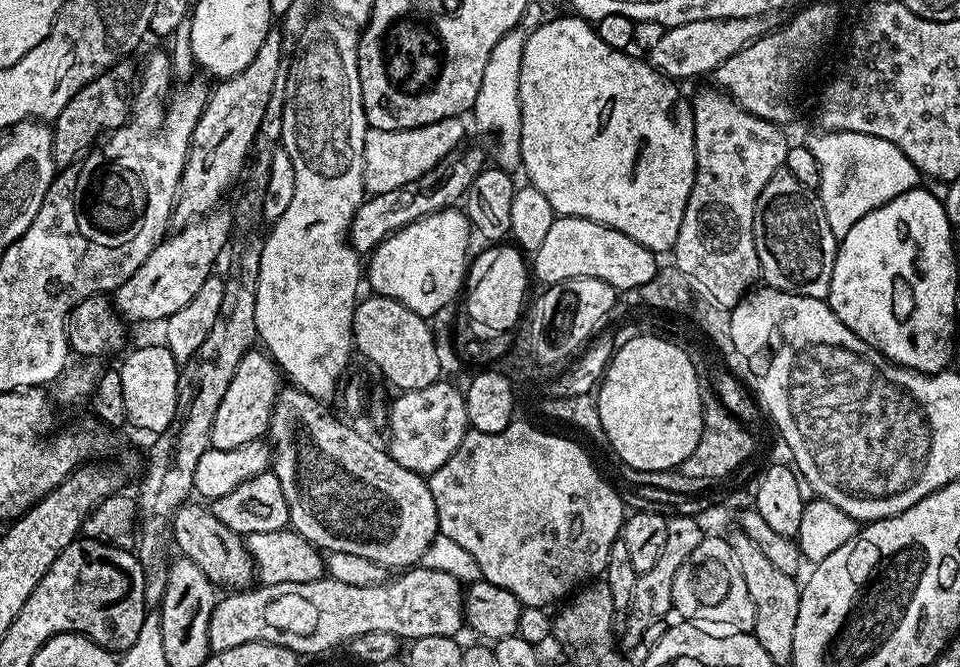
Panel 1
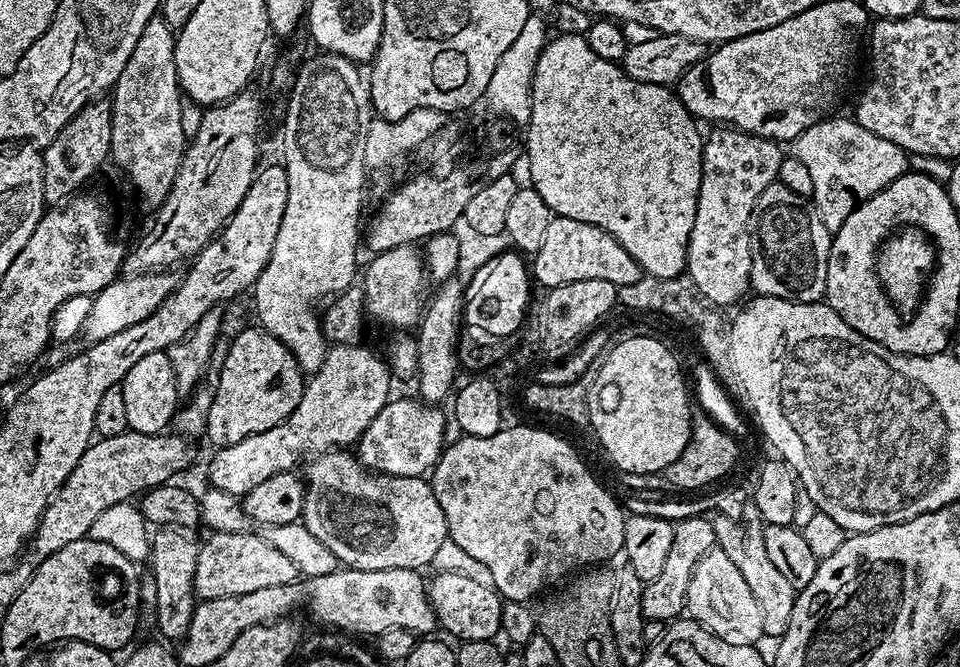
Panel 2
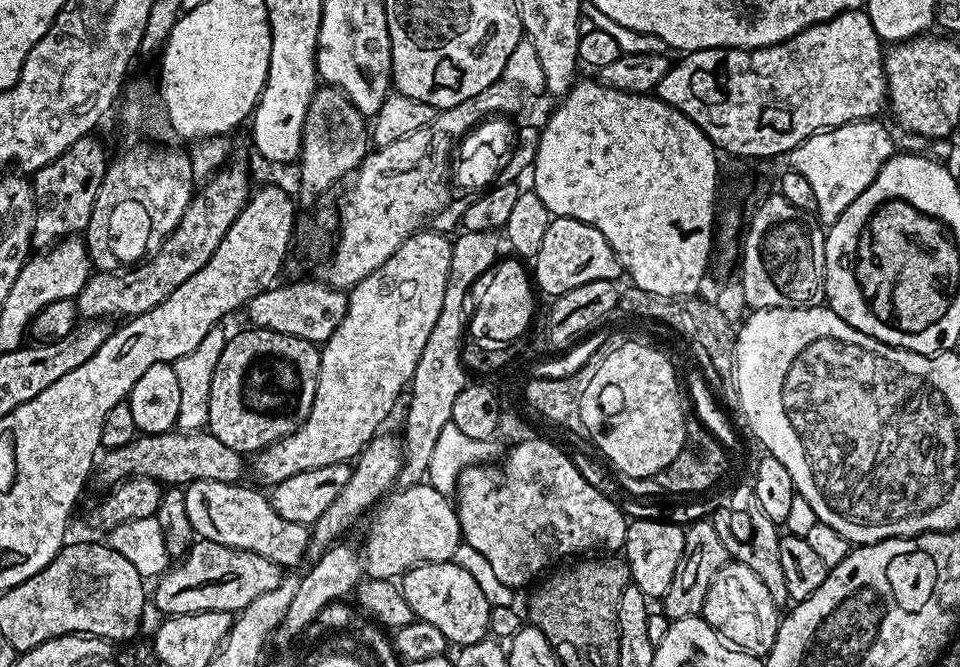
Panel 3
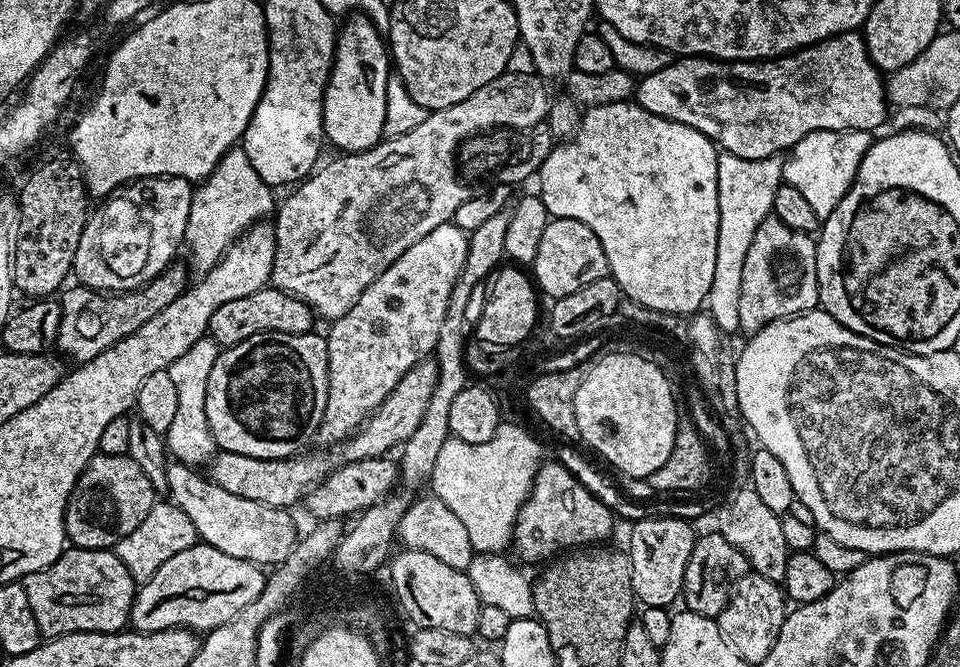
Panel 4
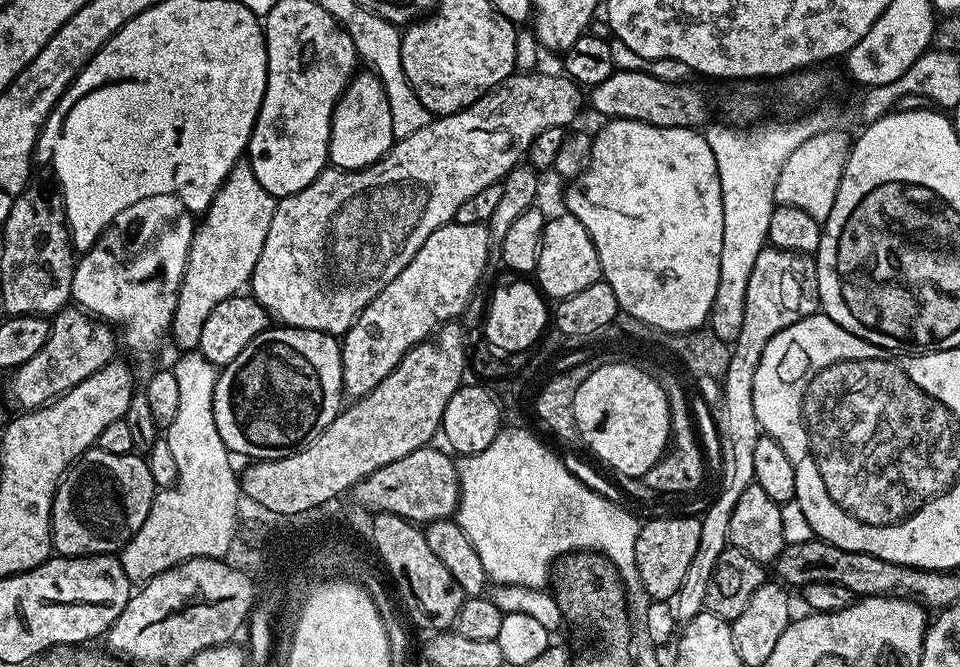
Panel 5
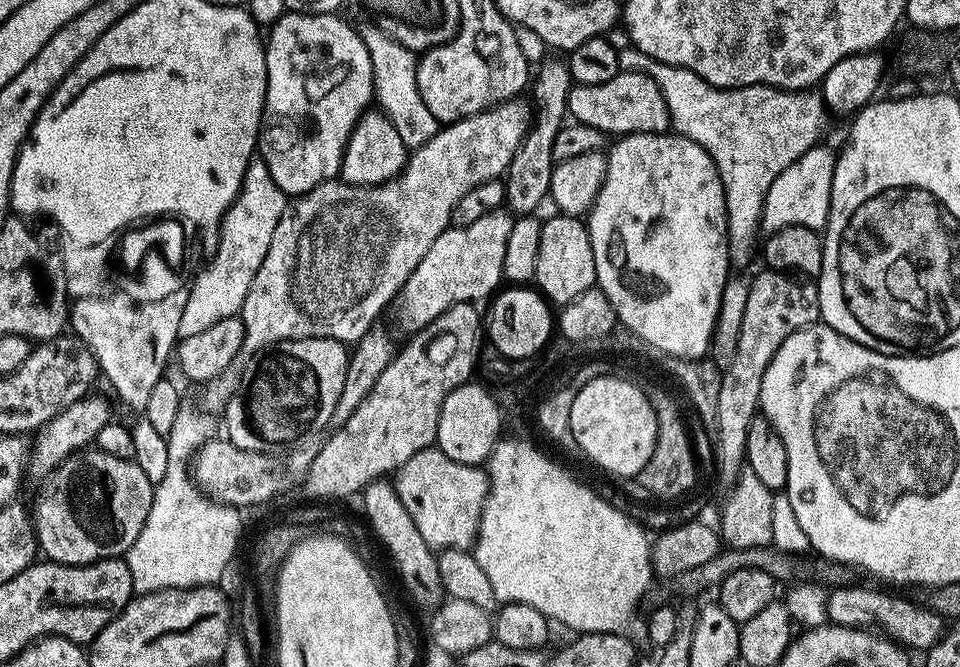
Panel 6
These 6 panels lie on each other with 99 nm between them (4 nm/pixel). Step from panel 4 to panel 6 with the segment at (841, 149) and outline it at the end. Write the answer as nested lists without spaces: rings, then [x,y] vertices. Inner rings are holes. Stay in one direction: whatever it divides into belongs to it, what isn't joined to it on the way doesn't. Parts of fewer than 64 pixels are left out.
[[[824,147],[806,150],[802,158],[790,162],[790,166],[774,178],[770,190],[766,190],[766,202],[762,206],[760,226],[765,233],[777,232],[786,226],[806,226],[817,230],[828,227],[830,190],[834,182],[837,153]]]

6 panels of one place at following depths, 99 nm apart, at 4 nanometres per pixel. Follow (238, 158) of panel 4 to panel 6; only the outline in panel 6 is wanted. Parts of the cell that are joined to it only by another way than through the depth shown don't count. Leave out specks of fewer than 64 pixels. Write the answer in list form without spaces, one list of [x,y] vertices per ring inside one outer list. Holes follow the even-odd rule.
[[[259,158],[248,161],[246,174],[242,176],[242,186],[236,200],[229,206],[224,219],[218,225],[220,241],[216,244],[216,253],[212,261],[191,277],[191,288],[186,306],[183,307],[182,318],[178,323],[180,340],[191,338],[201,330],[214,326],[214,322],[222,322],[222,318],[237,315],[246,302],[246,294],[250,294],[250,282],[254,282],[254,274],[258,274],[258,266],[262,266],[262,258],[266,258],[266,250],[270,250],[270,238],[274,238],[274,229],[278,227],[278,218],[282,218],[282,210],[286,210],[289,197],[285,196],[278,182],[270,178],[270,170],[266,170],[266,162]]]

